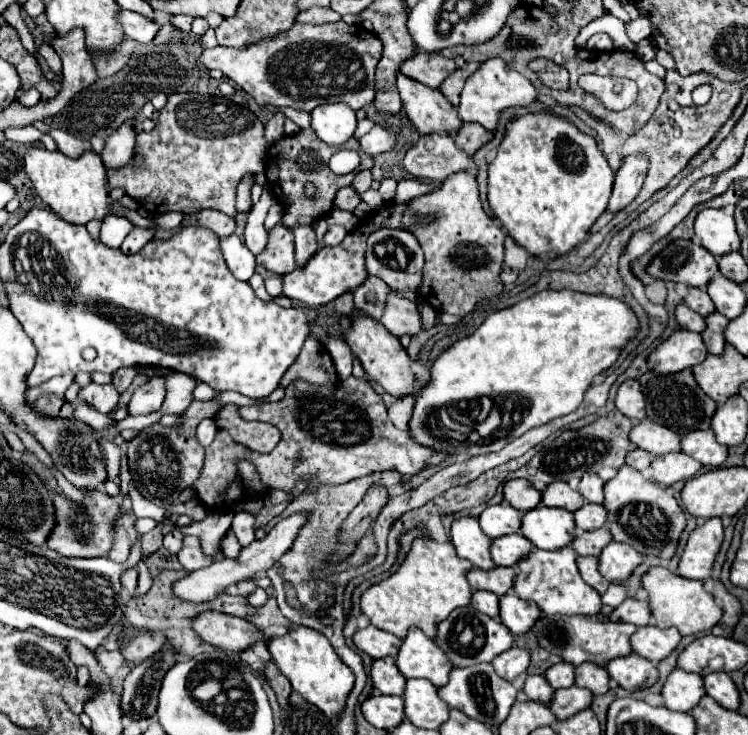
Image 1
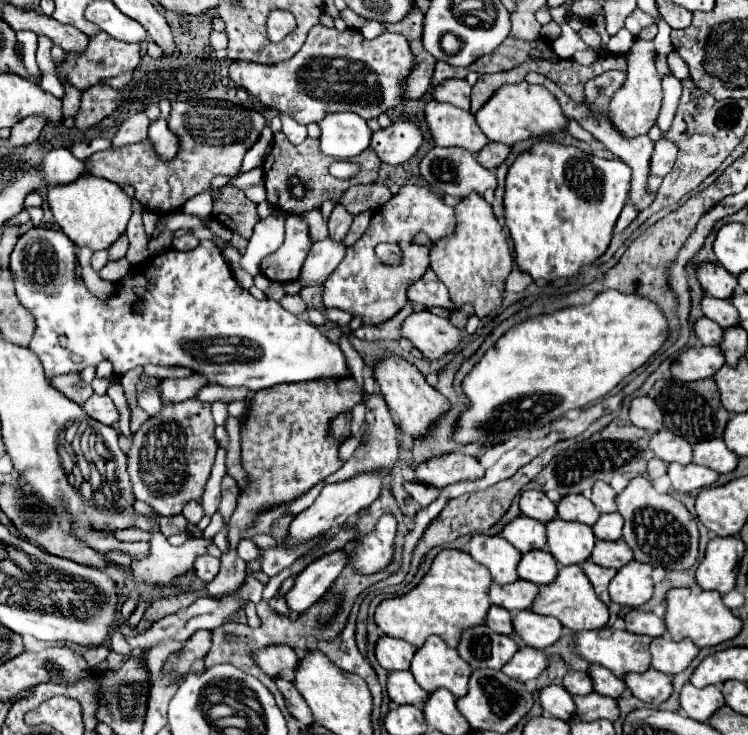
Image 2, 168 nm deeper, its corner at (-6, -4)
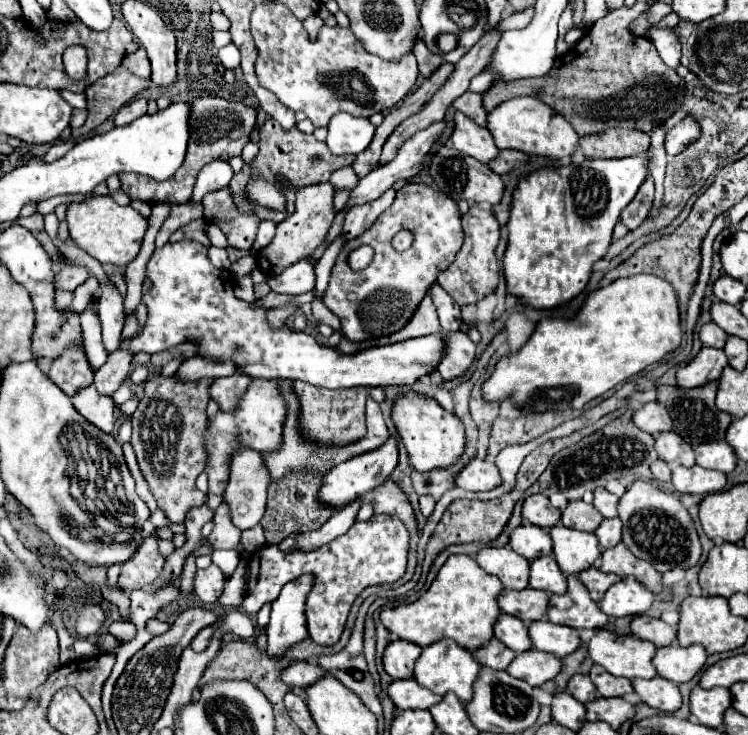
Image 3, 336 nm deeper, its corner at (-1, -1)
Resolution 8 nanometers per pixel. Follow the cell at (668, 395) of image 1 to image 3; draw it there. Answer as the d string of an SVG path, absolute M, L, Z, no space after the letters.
M710 381L696 389L682 389L682 387L658 387L658 403L662 403L674 421L674 433L678 433L686 443L692 447L708 443L708 441L724 441L726 429L732 421L732 415L716 409L714 399L718 391L718 381Z

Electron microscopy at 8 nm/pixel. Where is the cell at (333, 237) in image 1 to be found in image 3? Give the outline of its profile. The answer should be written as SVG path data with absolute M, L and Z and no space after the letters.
M308 259L268 279L270 289L284 295L302 295L306 291L314 291L314 283L316 283L316 273L314 273L314 265Z

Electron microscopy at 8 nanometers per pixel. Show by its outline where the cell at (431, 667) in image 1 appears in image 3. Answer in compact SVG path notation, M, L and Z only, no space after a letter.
M444 639L444 641L438 641L436 645L428 645L422 649L422 655L420 659L416 661L416 669L414 669L414 679L438 693L438 695L446 695L446 693L454 693L460 701L468 703L472 699L472 685L480 673L480 663L472 657L472 653L460 645L456 645L456 641L452 639Z

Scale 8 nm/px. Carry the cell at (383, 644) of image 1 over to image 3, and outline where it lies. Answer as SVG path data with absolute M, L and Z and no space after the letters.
M394 641L384 651L384 669L392 679L410 679L422 647L410 641Z

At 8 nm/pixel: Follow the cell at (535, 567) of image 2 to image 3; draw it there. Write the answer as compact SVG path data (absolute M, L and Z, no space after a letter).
M552 555L540 557L530 563L530 587L556 595L566 593L566 575L560 571Z

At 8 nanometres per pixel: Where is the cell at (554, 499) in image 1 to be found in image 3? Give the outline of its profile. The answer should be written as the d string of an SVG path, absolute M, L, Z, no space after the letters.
M572 501L562 511L562 525L576 529L576 531L594 533L594 529L600 527L602 519L604 517L600 517L600 513L596 513L594 505L588 505L584 501Z

